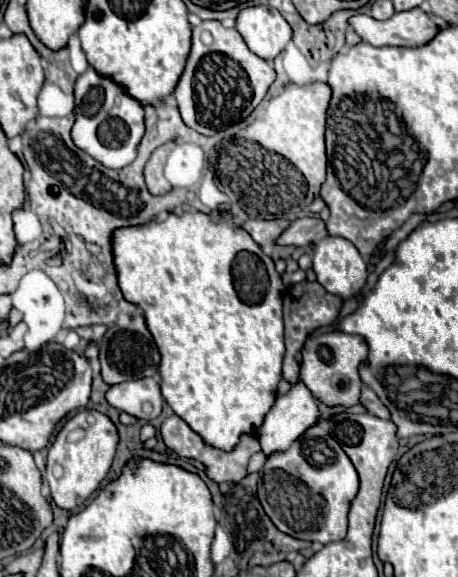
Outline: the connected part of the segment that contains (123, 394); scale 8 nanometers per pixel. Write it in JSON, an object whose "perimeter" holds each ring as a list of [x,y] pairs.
{"perimeter":[[[140,378],[110,386],[106,400],[110,406],[140,420],[154,420],[162,412],[162,394],[156,378]]]}

